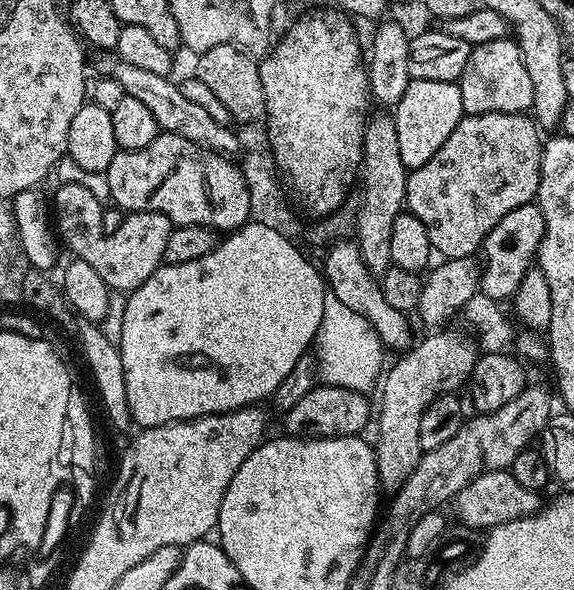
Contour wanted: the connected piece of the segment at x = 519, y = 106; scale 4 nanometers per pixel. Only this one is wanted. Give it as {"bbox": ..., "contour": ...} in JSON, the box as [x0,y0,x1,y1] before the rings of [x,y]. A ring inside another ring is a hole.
{"bbox":[458,36,533,115],"contour":[[[511,36],[472,46],[465,72],[461,72],[458,83],[464,115],[489,112],[527,114],[533,104],[533,84],[529,80],[529,71],[525,68],[519,43]]]}

